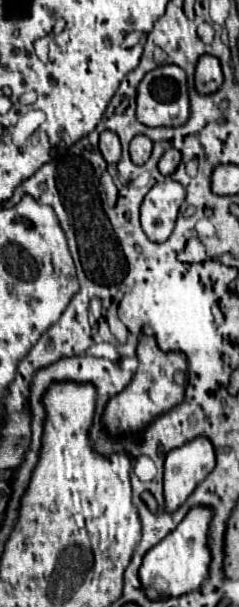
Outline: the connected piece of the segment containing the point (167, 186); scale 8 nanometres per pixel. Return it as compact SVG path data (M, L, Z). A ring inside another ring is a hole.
M171 178L155 184L147 192L141 204L141 226L149 240L165 242L171 236L183 198L183 186Z

